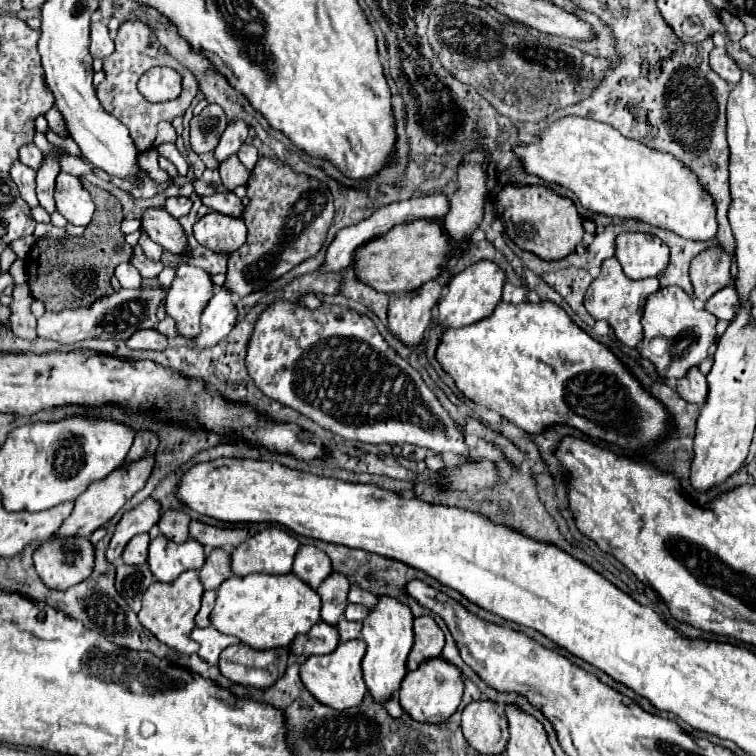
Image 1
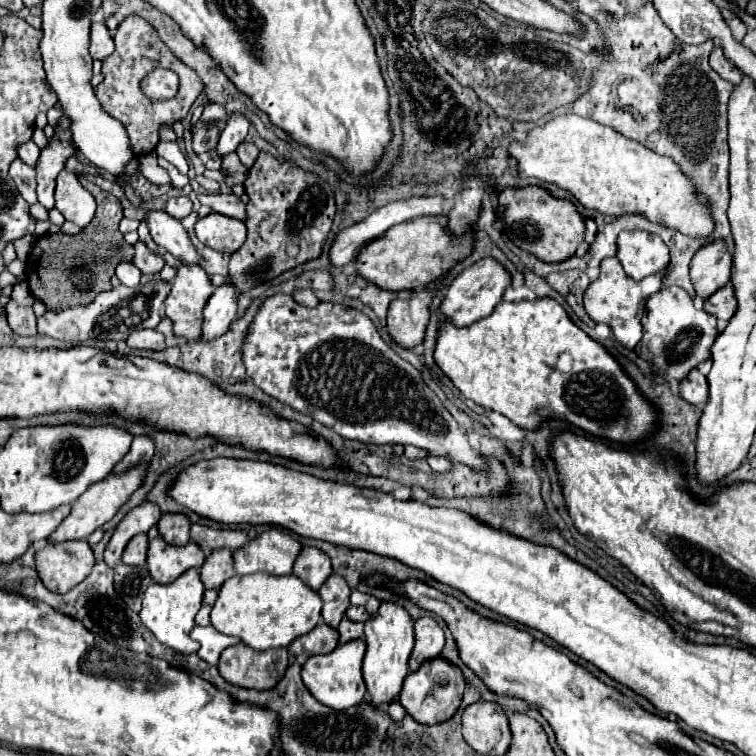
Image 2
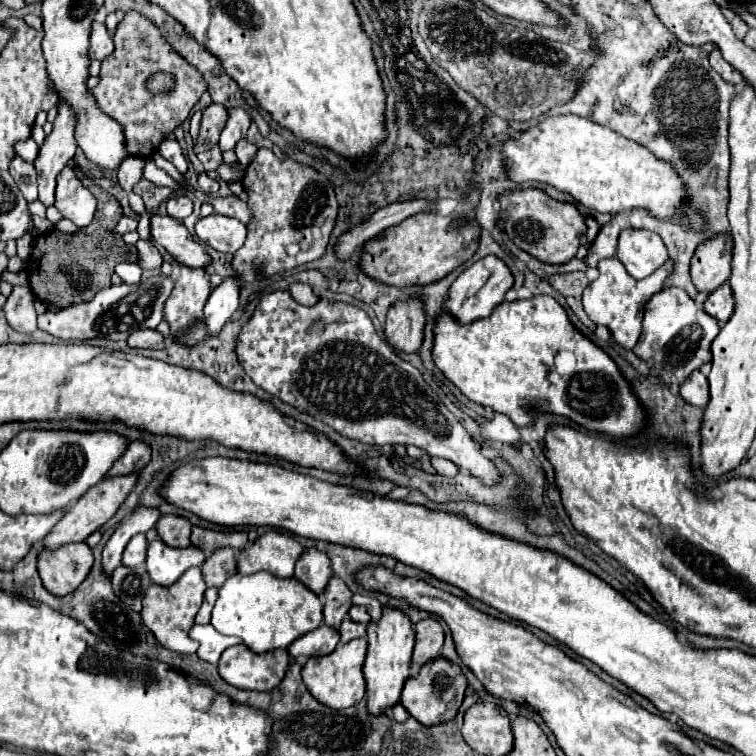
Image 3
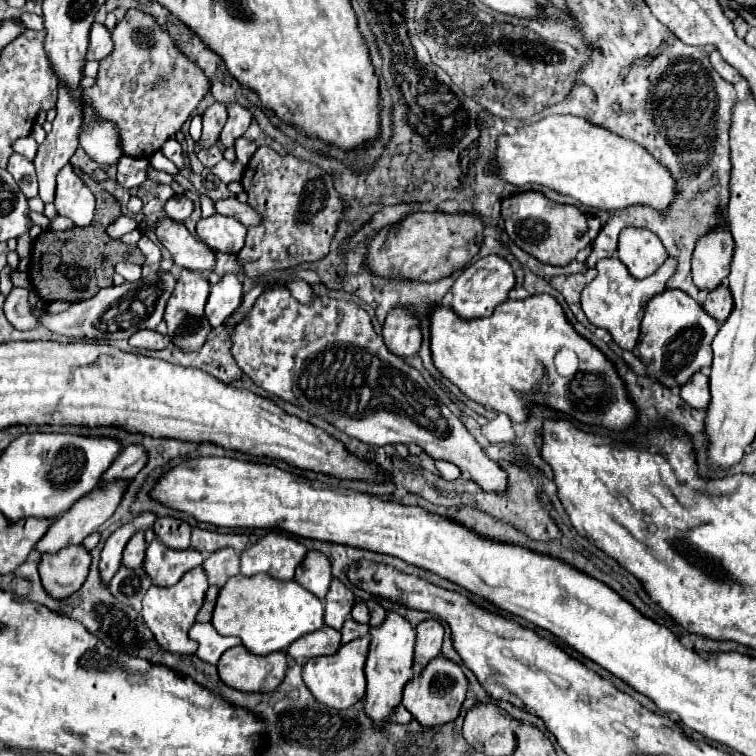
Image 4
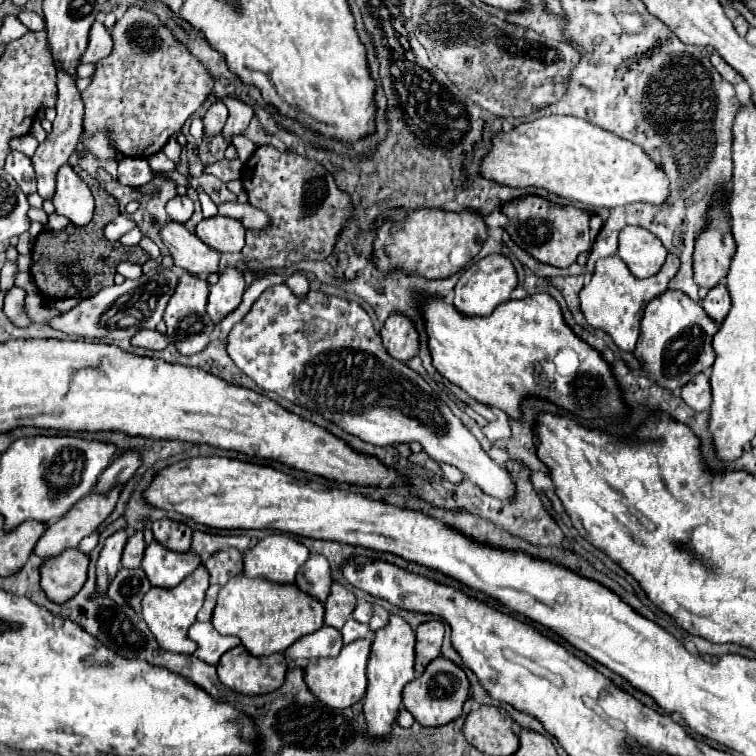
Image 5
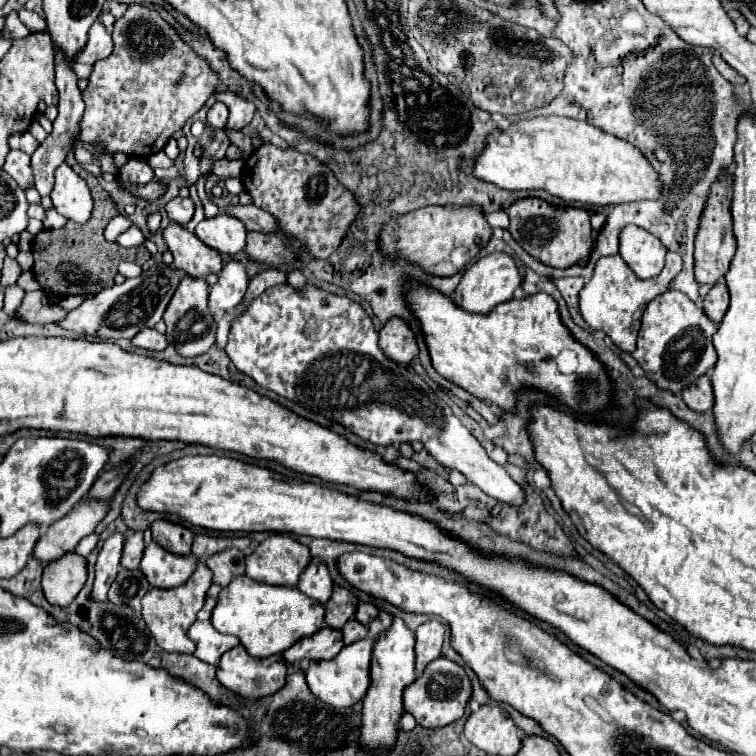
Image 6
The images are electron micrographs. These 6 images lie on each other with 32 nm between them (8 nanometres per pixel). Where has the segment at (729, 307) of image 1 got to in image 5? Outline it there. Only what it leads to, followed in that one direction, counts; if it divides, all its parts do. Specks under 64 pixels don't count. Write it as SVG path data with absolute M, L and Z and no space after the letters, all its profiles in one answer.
M724 282L716 284L714 288L710 288L710 292L706 294L704 302L702 302L706 314L714 320L714 322L722 322L730 310L730 296L728 296L728 288Z

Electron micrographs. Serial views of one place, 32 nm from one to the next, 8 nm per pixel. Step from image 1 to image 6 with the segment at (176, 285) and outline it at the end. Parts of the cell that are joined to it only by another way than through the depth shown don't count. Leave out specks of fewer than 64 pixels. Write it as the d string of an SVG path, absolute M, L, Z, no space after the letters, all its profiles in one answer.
M190 276L182 278L178 290L174 292L174 296L172 296L172 300L164 312L164 322L168 328L166 330L168 344L174 346L180 356L194 358L194 356L208 352L208 348L214 346L216 320L212 318L212 314L208 310L208 284L204 278L190 278Z

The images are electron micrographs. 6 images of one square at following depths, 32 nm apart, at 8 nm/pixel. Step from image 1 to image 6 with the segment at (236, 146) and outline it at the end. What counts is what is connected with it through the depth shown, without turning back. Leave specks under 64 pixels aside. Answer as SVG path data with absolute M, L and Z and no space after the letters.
M216 92L216 100L224 102L230 108L230 118L228 118L228 128L230 130L242 130L246 124L250 124L254 116L254 102L242 98L236 92Z

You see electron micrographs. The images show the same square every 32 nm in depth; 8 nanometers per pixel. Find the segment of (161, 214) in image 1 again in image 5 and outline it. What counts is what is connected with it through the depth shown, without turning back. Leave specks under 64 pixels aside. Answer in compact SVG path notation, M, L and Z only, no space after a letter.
M168 222L162 230L160 236L170 250L174 264L190 274L196 276L206 276L210 272L218 272L218 262L220 262L220 252L208 248L196 234L188 232L184 224L178 222Z

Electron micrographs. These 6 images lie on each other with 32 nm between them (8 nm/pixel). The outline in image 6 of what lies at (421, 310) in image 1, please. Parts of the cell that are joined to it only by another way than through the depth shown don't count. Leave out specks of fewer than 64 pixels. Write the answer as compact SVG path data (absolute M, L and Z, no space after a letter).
M392 318L386 322L386 326L380 330L378 344L380 344L380 350L384 352L384 356L390 356L392 362L406 366L406 368L418 356L414 332L400 318Z

